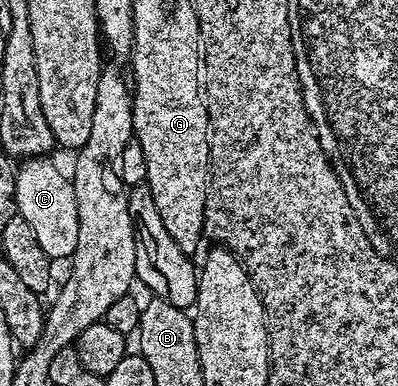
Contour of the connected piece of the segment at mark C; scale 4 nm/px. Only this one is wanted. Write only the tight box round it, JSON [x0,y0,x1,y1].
[16,157,79,260]

